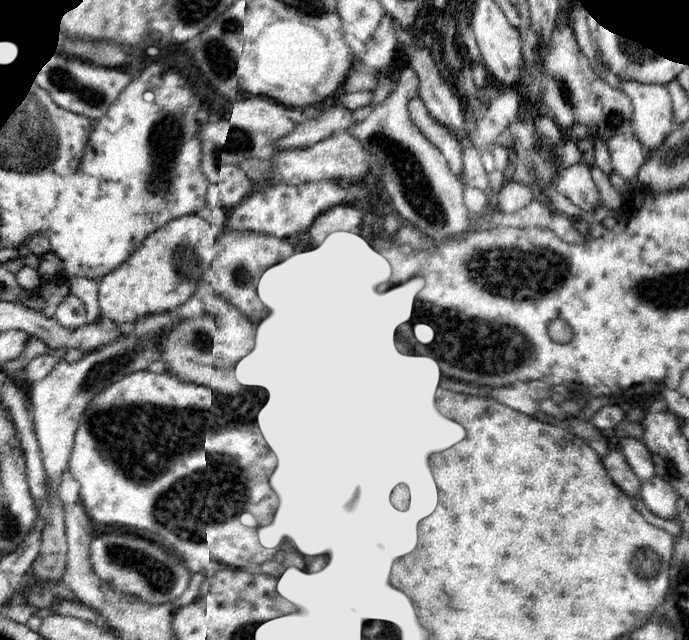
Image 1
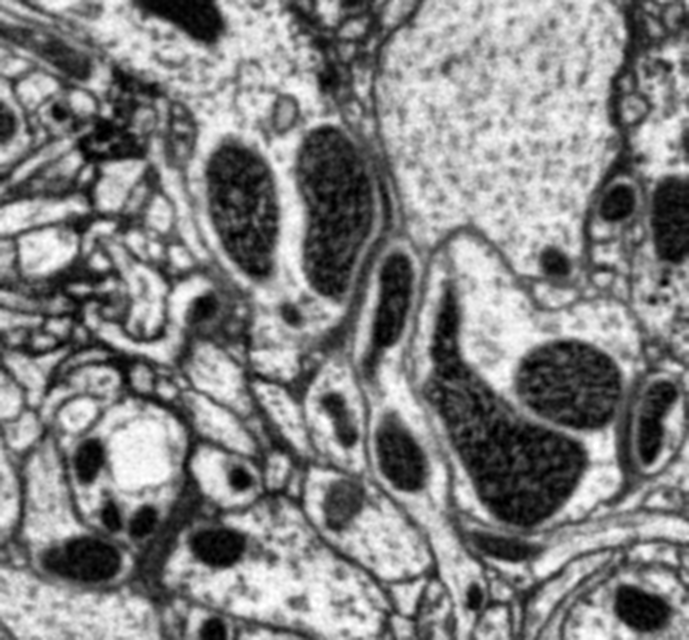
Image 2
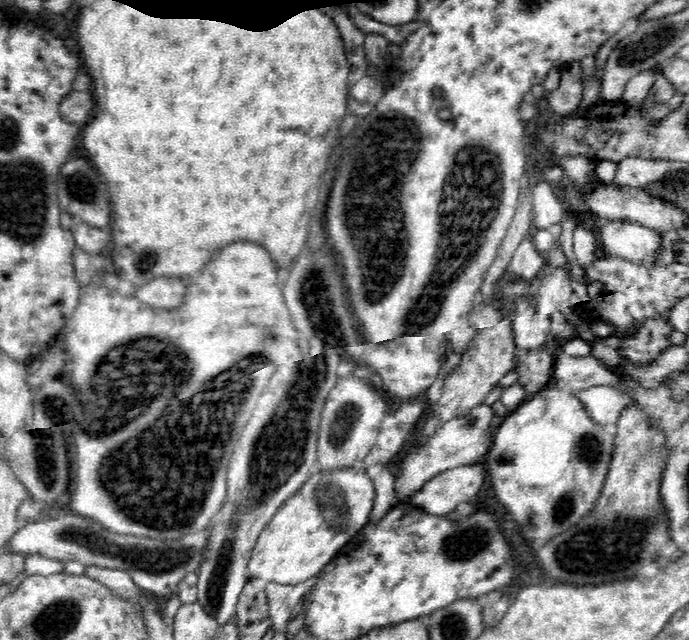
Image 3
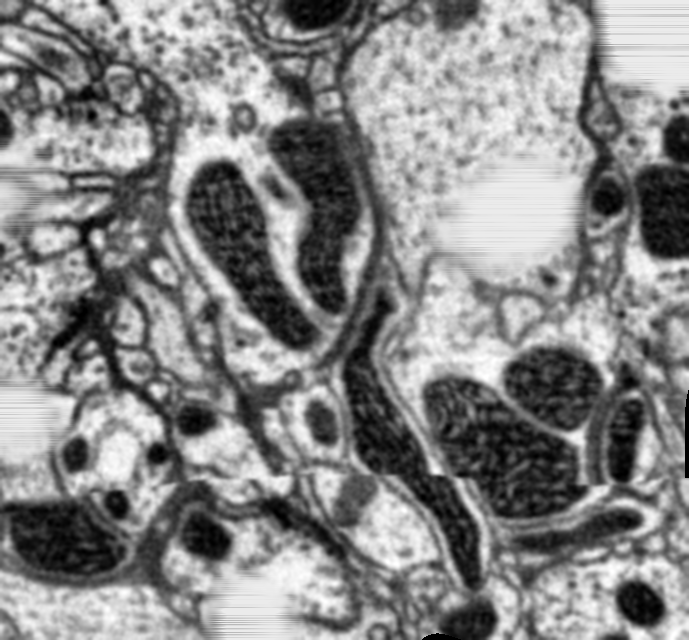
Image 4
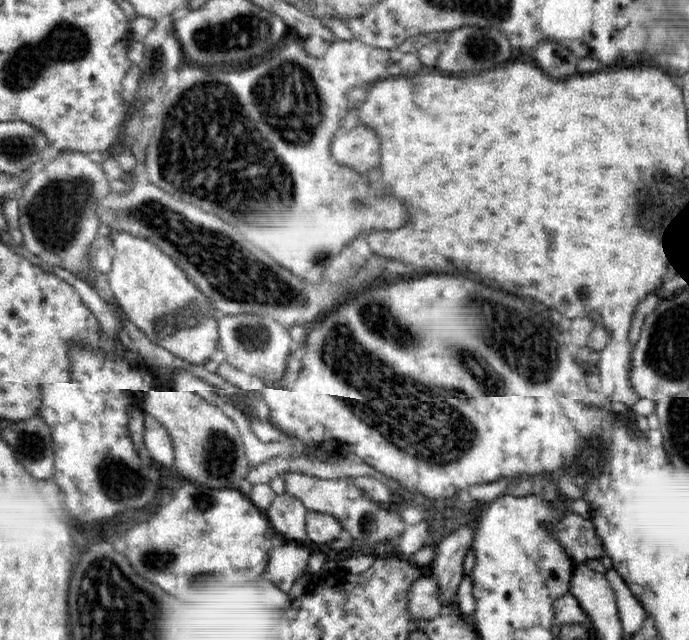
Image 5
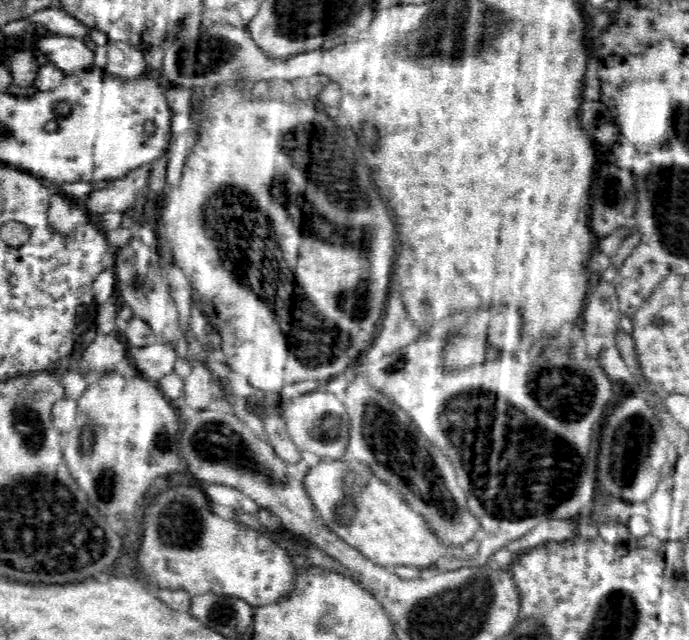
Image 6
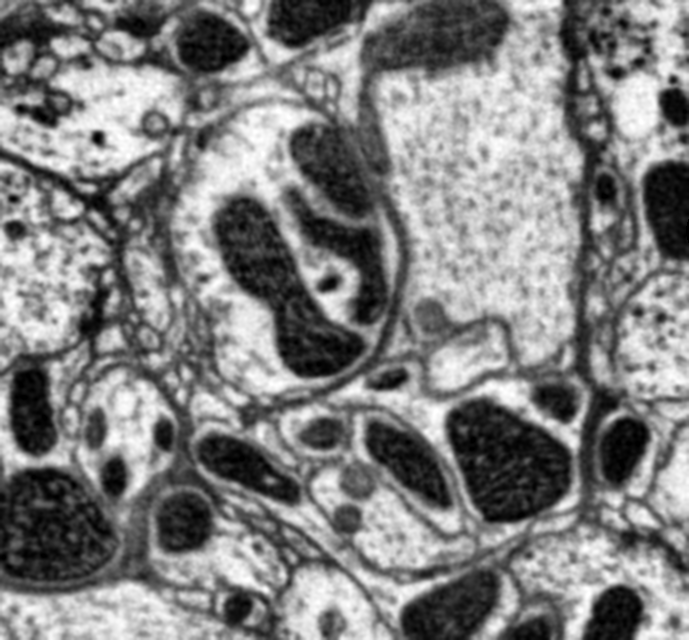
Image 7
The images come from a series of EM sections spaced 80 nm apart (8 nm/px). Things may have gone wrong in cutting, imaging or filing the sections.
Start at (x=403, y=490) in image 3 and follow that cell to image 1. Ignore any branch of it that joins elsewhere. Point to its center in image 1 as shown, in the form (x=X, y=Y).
(x=309, y=132)

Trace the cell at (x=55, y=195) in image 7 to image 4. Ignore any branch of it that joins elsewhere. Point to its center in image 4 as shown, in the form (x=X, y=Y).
(x=50, y=239)

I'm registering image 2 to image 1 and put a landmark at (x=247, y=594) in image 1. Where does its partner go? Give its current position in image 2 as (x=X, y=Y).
(x=663, y=308)

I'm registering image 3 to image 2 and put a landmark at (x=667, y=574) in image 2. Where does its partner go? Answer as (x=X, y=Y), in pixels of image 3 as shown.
(x=26, y=591)

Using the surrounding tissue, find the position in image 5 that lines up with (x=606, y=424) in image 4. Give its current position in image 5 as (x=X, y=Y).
(x=253, y=50)

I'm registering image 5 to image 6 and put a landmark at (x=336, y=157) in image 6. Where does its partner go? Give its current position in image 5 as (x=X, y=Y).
(x=521, y=327)

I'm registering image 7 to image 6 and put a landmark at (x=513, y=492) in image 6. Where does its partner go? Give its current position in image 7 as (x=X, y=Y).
(x=511, y=493)

